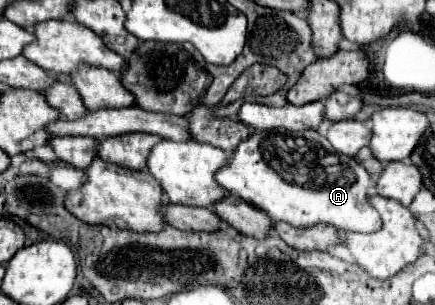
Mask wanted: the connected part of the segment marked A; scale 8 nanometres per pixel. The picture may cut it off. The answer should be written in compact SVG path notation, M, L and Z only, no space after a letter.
M288 129L256 131L254 135L250 135L250 139L238 145L228 165L218 171L216 181L228 193L268 213L274 221L284 221L300 229L314 225L332 225L342 231L372 233L382 227L378 211L370 205L370 189L374 189L376 183L372 181L368 171L354 157L336 153L330 141L316 131L300 131L300 133Z

